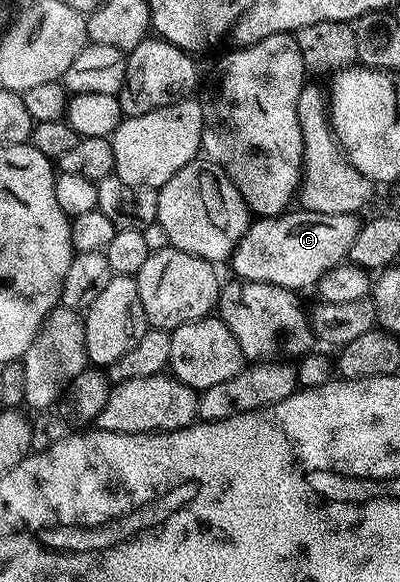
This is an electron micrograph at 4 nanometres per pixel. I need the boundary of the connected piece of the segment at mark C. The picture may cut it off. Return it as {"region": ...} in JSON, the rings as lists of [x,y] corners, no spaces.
{"region":[[[294,209],[276,214],[273,218],[259,217],[257,220],[251,221],[245,236],[238,242],[238,247],[234,249],[232,255],[234,270],[238,273],[235,275],[241,281],[267,282],[295,292],[302,292],[305,286],[313,287],[320,280],[320,276],[324,276],[324,272],[328,272],[328,268],[347,261],[350,249],[356,244],[356,238],[363,228],[359,215],[317,214],[311,210]]]}

